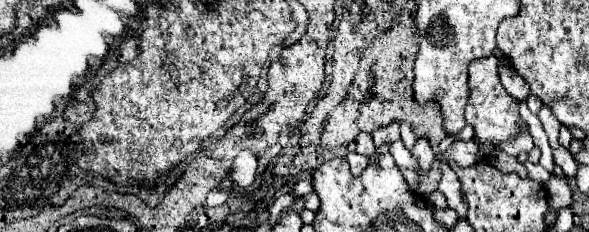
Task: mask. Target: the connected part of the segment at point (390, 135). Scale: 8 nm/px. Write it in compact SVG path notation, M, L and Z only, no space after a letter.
M392 122L392 124L386 126L386 128L378 128L378 130L372 134L372 138L374 138L376 148L380 148L382 144L392 144L392 142L400 140L400 124L398 124L398 122Z

